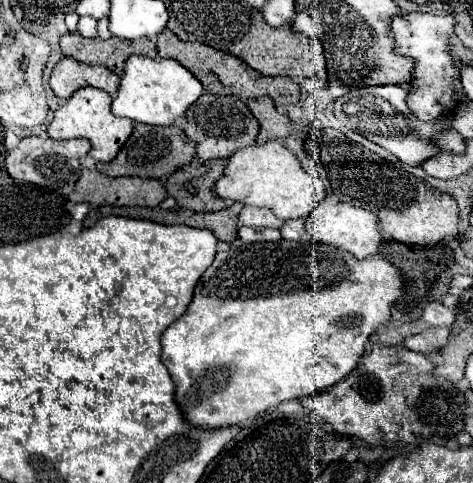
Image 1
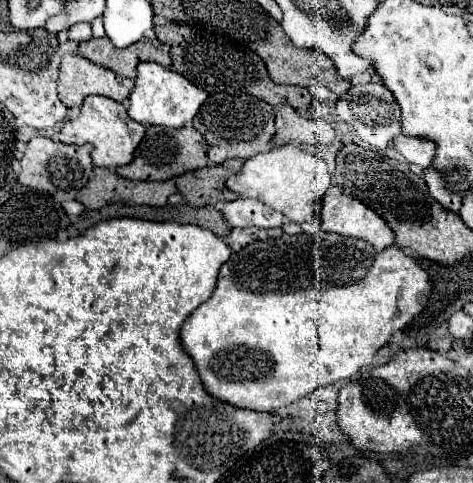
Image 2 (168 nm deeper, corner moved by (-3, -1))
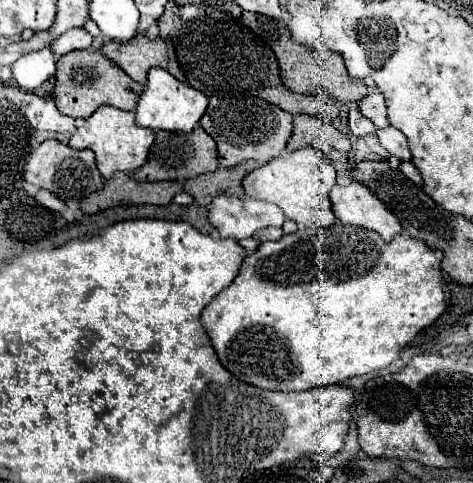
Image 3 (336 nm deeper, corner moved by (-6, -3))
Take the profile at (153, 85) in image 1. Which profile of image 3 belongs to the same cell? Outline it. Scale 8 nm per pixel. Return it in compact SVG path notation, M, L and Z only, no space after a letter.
M152 69L148 73L148 85L140 95L140 101L136 107L136 123L148 129L190 133L194 127L198 127L202 115L206 113L206 107L208 107L208 97L204 93L178 81L166 69Z

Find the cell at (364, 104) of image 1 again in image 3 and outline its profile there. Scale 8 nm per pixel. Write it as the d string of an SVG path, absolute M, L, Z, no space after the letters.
M374 91L374 93L370 93L368 97L364 97L362 101L358 101L358 109L360 109L360 113L362 113L364 117L368 117L376 127L384 129L384 127L390 125L390 123L388 123L388 115L386 115L386 101L384 101L384 97L382 97L378 91Z

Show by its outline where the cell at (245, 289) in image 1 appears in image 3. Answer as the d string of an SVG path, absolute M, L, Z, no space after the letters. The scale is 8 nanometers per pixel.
M334 223L332 227L326 229L298 229L292 235L284 235L278 241L266 241L258 247L256 253L248 255L242 263L242 269L238 277L232 281L228 289L218 293L210 305L202 313L202 323L206 325L206 331L212 339L214 349L218 351L220 361L224 363L226 369L236 373L242 381L262 387L262 389L274 389L274 391L306 391L314 387L324 387L324 385L336 385L344 383L348 377L364 375L370 371L378 371L388 367L392 361L398 359L400 351L404 345L408 345L422 329L432 325L448 307L444 299L444 289L442 289L442 251L434 251L426 247L424 241L418 241L408 235L396 235L390 243L384 241L376 231L366 231L364 227L350 227L346 223Z

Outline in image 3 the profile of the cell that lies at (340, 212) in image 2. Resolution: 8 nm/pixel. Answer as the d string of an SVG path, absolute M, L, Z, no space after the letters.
M352 181L348 185L336 185L330 193L332 209L342 223L354 227L366 227L380 233L386 241L402 231L398 217L362 183Z

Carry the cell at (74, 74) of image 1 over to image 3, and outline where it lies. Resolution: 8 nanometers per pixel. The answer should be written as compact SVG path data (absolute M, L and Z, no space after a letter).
M94 49L70 51L56 61L56 85L52 91L52 99L56 107L68 117L86 119L102 105L134 111L140 93L142 93L142 85L130 79L122 69L116 67L116 63L112 63L100 51Z

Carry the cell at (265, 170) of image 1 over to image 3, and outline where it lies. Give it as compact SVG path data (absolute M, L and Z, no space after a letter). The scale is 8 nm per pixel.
M304 147L294 153L284 153L282 157L254 169L244 177L242 187L248 197L278 205L284 213L284 222L290 219L304 227L330 227L336 221L330 207L330 189L334 183L336 169L328 155L316 147Z

